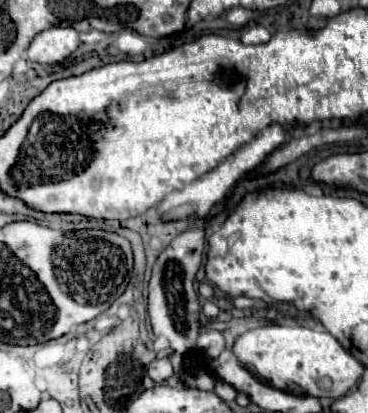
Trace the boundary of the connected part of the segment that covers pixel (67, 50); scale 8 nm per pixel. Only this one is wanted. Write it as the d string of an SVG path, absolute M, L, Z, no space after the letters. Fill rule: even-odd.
M48 28L40 32L30 48L28 58L38 64L56 64L66 60L80 46L78 32L74 28Z

